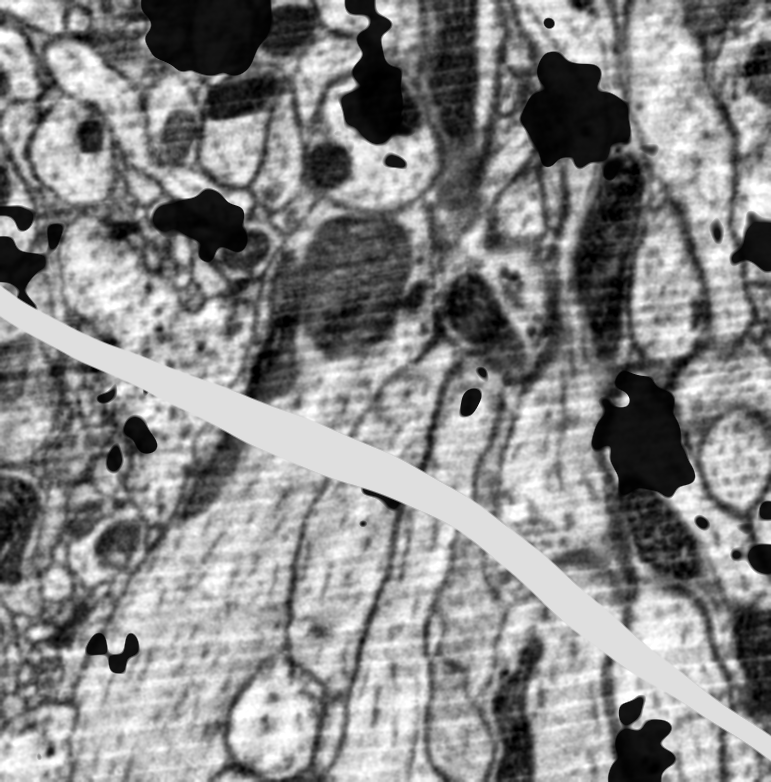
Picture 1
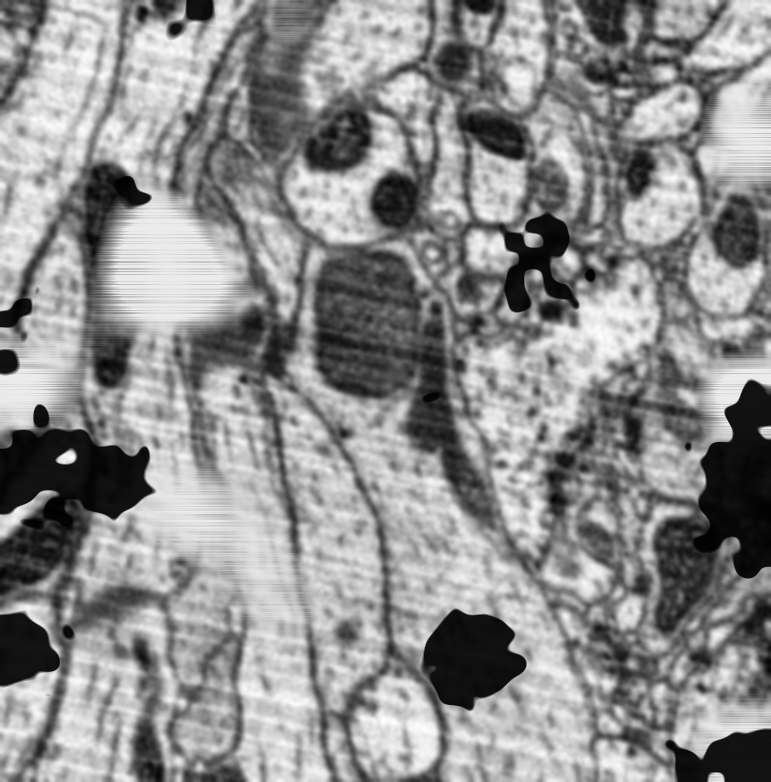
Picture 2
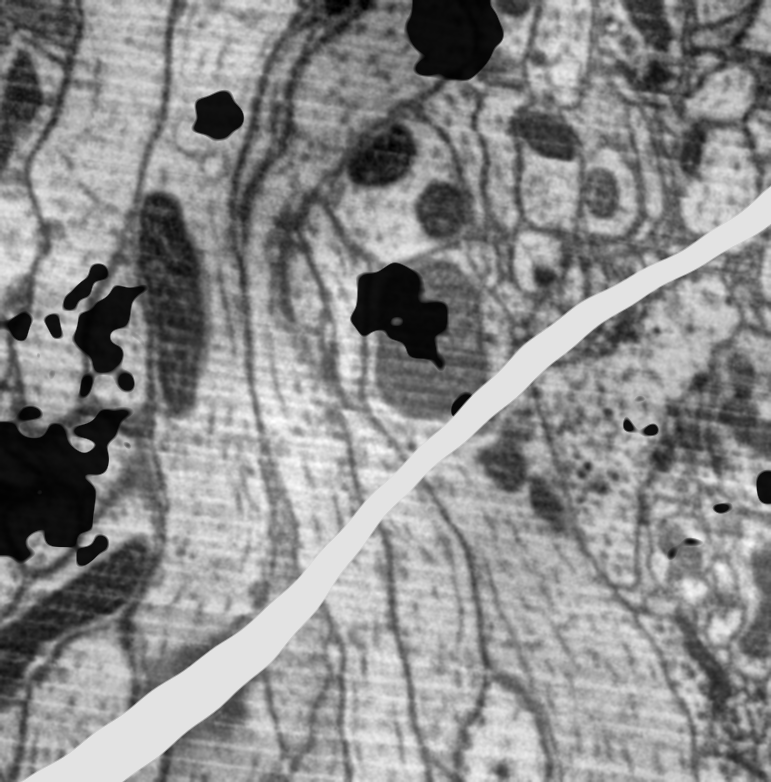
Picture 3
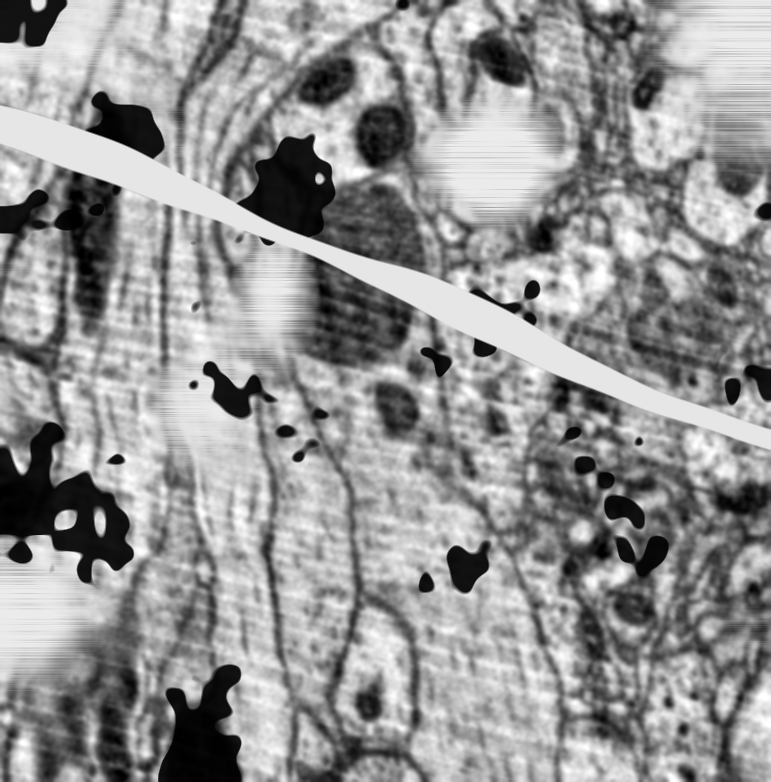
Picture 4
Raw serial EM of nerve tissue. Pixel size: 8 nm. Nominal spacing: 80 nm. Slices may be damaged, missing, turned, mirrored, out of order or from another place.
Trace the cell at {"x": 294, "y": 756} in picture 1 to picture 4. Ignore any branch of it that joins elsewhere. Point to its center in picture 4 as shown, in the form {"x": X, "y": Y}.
{"x": 375, "y": 699}

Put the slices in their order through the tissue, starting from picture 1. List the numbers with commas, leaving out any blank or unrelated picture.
1, 2, 3, 4

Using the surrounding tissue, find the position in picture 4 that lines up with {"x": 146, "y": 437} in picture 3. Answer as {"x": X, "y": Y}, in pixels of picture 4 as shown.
{"x": 49, "y": 366}

